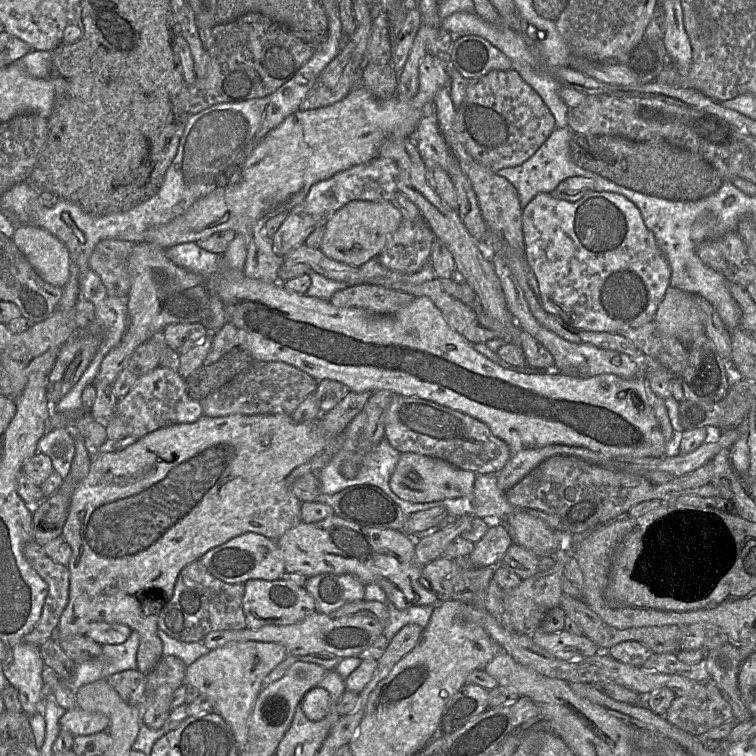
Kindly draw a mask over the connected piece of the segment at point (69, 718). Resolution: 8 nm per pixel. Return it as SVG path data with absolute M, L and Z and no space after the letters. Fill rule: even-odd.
M76 706L73 710L66 711L60 719L61 731L68 731L74 737L91 735L106 731L109 718L97 712L87 712Z

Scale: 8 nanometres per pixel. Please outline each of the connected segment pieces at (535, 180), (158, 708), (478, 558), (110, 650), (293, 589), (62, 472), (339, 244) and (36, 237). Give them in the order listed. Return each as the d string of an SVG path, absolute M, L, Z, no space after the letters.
M570 126L554 129L549 138L540 146L540 148L528 160L519 166L504 168L495 172L505 177L517 189L521 206L524 208L539 193L552 193L558 185L567 178L573 176L582 176L594 181L594 186L600 186L603 189L609 189L611 192L633 195L632 192L620 191L622 185L614 183L596 173L585 170L574 163L570 154L570 141L575 132Z
M163 656L157 666L146 675L146 687L143 699L135 705L140 709L140 720L154 730L160 729L169 716L170 703L174 691L184 682L185 664L175 656Z
M492 525L475 544L469 559L476 567L497 567L511 545L512 539L505 525Z
M132 630L125 642L102 645L102 654L99 657L76 664L73 676L65 681L76 691L83 685L107 680L118 672L136 670L139 643L139 634Z
M252 579L245 582L244 586L243 610L247 628L258 630L264 626L294 624L317 612L314 598L305 587L293 582L283 579Z
M56 427L37 442L36 450L51 459L54 471L64 479L71 470L75 457L75 439L63 428Z
M351 201L340 208L324 226L325 233L319 249L331 259L361 266L379 255L402 221L400 210L392 201Z
M20 224L15 228L12 241L45 282L65 287L71 261L68 249L60 240L44 228Z

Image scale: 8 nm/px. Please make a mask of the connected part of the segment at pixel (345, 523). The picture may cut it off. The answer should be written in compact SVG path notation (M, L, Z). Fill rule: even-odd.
M334 514L318 522L306 523L302 521L297 526L287 530L277 540L277 544L284 557L287 572L301 573L306 577L323 573L350 574L364 585L375 583L380 586L388 601L400 610L428 605L435 607L439 603L436 594L420 582L422 567L414 563L415 540L402 531L360 526Z

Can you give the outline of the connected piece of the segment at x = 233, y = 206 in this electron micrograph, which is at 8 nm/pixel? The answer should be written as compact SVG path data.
M426 54L419 65L418 92L409 101L402 101L396 95L378 99L361 85L332 105L297 110L259 141L242 165L242 180L238 185L216 187L184 214L148 229L143 242L155 243L167 250L220 231L233 230L246 241L245 276L266 283L279 282L283 259L275 253L272 238L265 234L267 220L300 204L312 185L379 156L380 146L386 138L413 138L421 118L433 113L437 92L449 82L450 76L443 63Z

